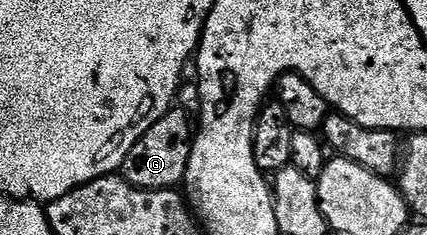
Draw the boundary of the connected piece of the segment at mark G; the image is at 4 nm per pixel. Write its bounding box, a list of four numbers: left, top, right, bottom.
[119,108,194,190]

